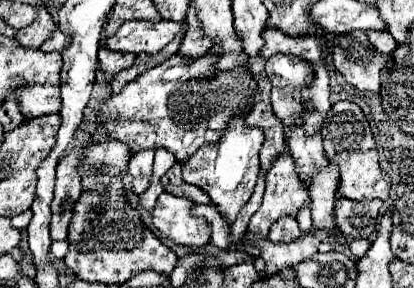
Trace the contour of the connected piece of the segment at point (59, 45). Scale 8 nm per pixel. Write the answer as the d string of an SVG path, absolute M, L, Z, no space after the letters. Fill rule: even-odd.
M61 30L53 32L53 38L49 42L45 42L45 46L41 46L43 52L65 52L65 48L69 46L69 36L63 34Z

